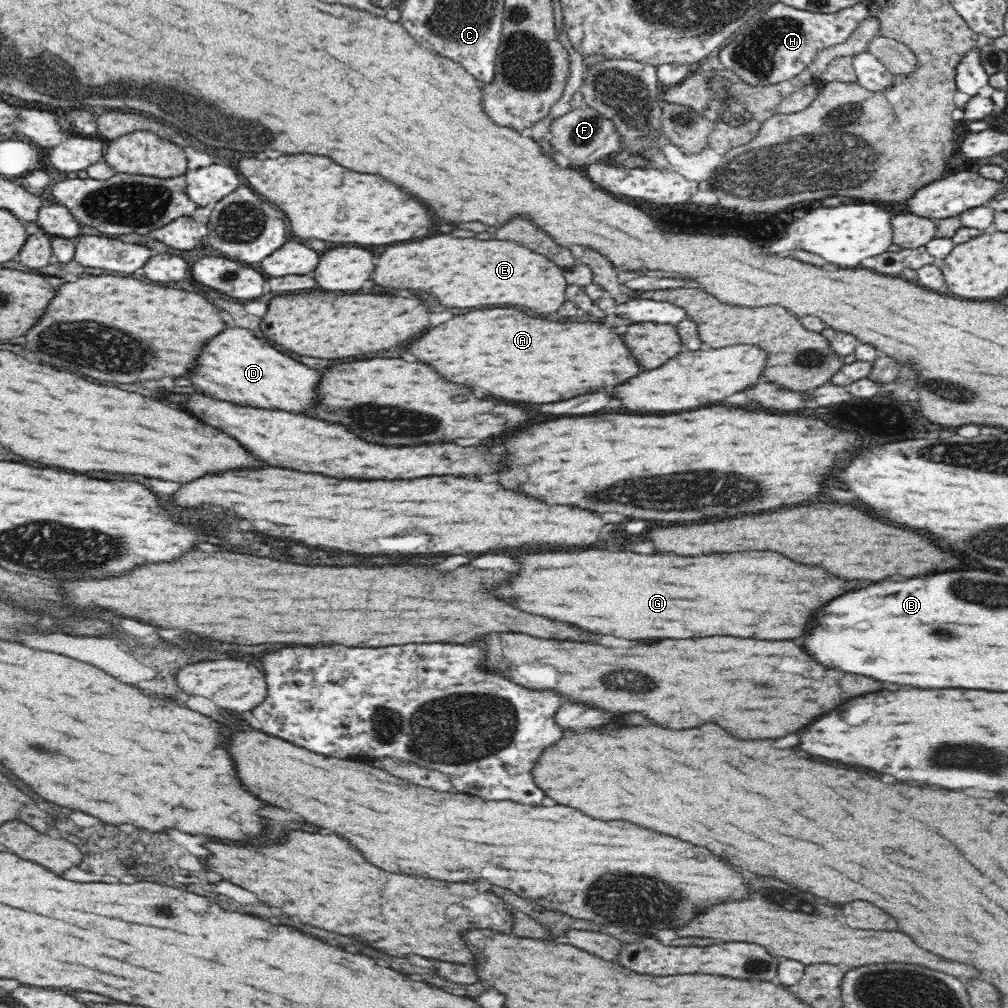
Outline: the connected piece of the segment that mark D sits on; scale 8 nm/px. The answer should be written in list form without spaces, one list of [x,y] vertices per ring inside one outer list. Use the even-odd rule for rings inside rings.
[[[242,327],[224,328],[216,338],[208,340],[194,362],[190,380],[202,392],[216,400],[226,400],[254,408],[276,408],[286,412],[302,412],[316,404],[316,386],[320,374],[304,364],[280,354],[268,342],[252,336]]]

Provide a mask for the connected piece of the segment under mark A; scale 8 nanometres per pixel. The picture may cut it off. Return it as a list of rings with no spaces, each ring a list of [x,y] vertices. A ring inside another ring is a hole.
[[[486,308],[454,316],[452,320],[430,328],[408,346],[408,352],[422,364],[432,366],[446,382],[458,382],[468,386],[472,392],[478,390],[482,396],[494,396],[510,402],[546,404],[568,400],[576,394],[580,396],[598,388],[616,386],[640,374],[640,368],[624,346],[620,332],[619,328],[606,328],[596,322],[548,322],[542,318],[530,318],[512,308]]]

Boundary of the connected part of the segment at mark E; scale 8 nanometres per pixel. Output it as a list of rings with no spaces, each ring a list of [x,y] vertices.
[[[448,234],[388,246],[378,256],[372,280],[378,286],[428,292],[446,308],[508,304],[524,306],[538,314],[550,314],[560,310],[566,302],[564,272],[546,256],[530,252],[516,242],[454,238]]]

